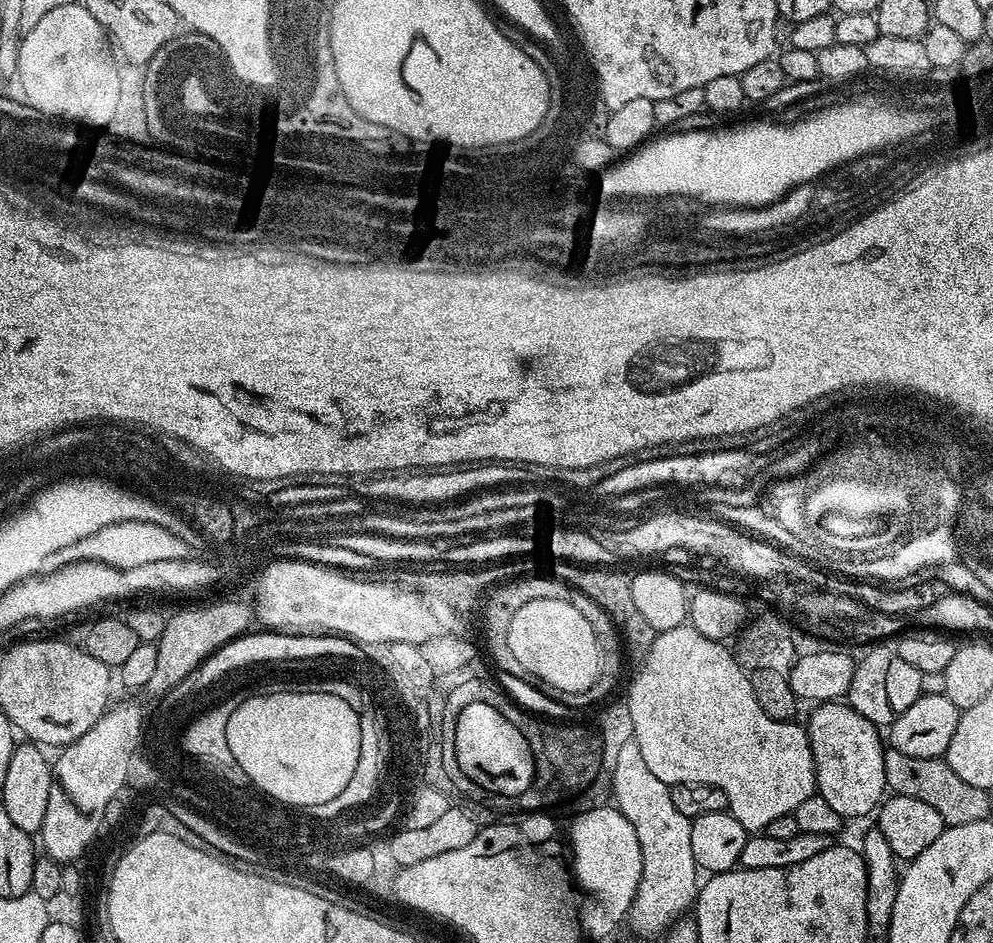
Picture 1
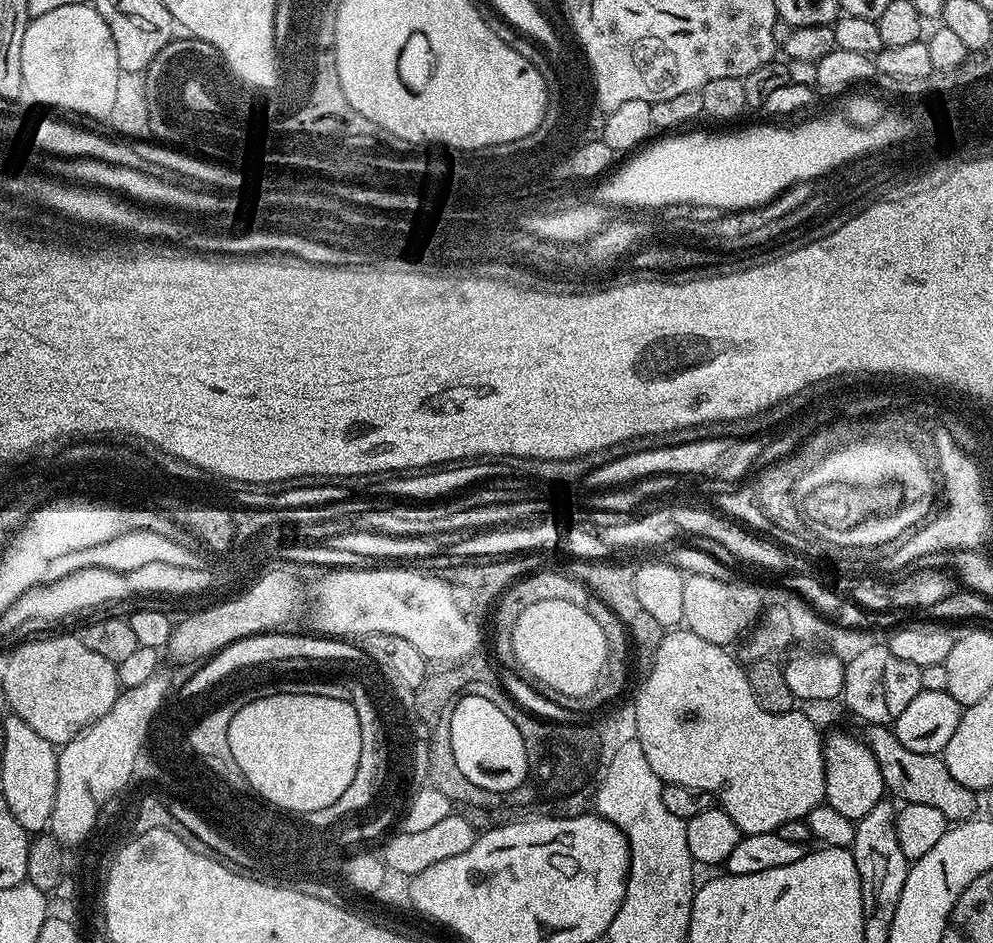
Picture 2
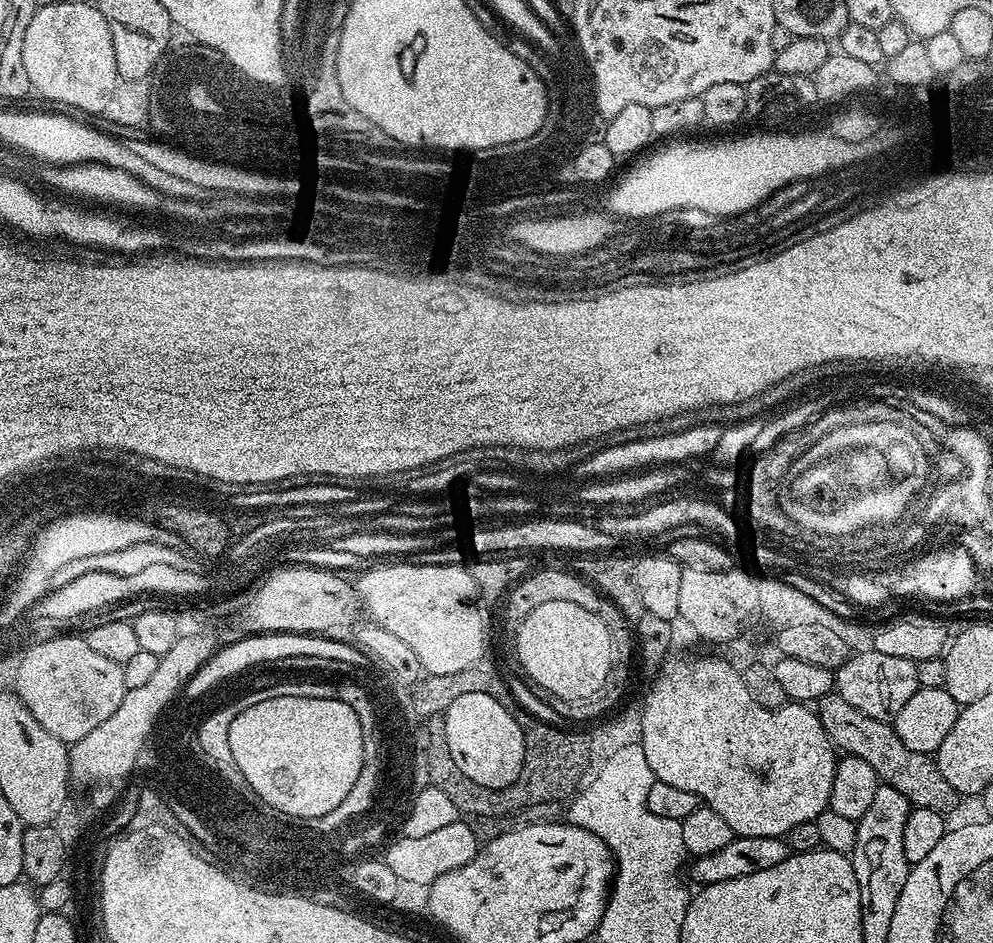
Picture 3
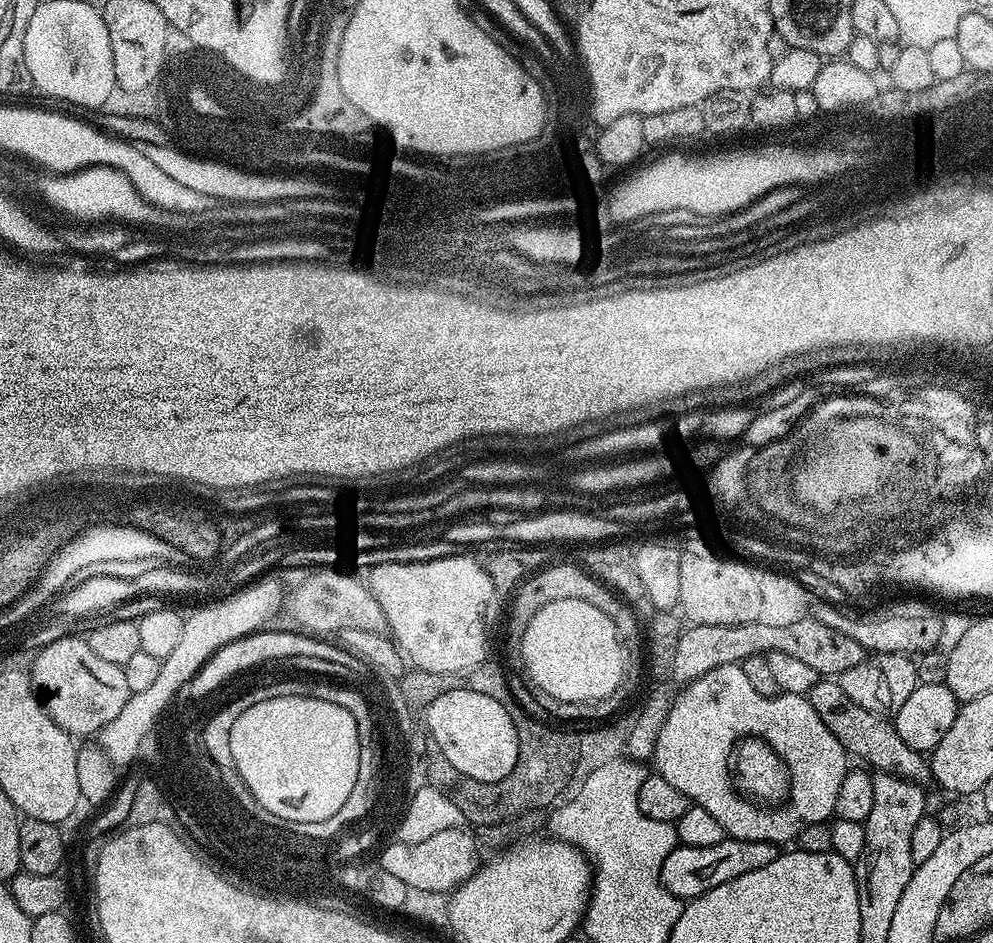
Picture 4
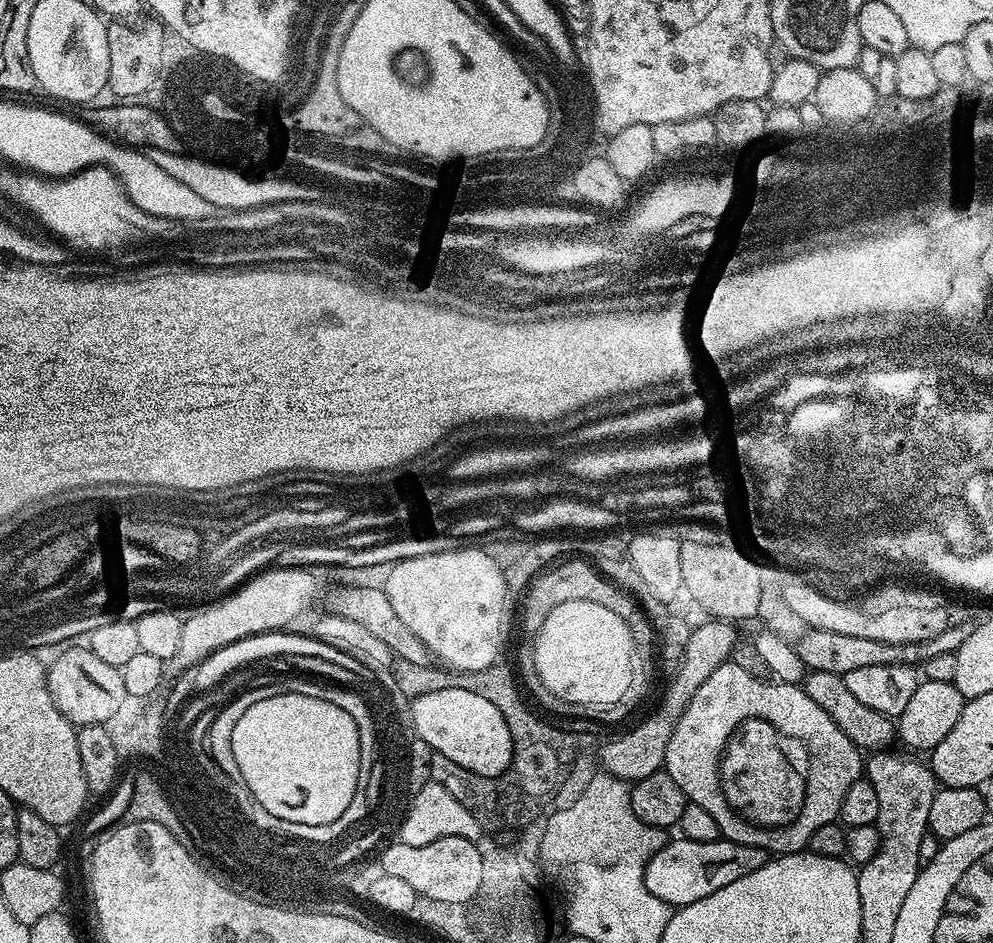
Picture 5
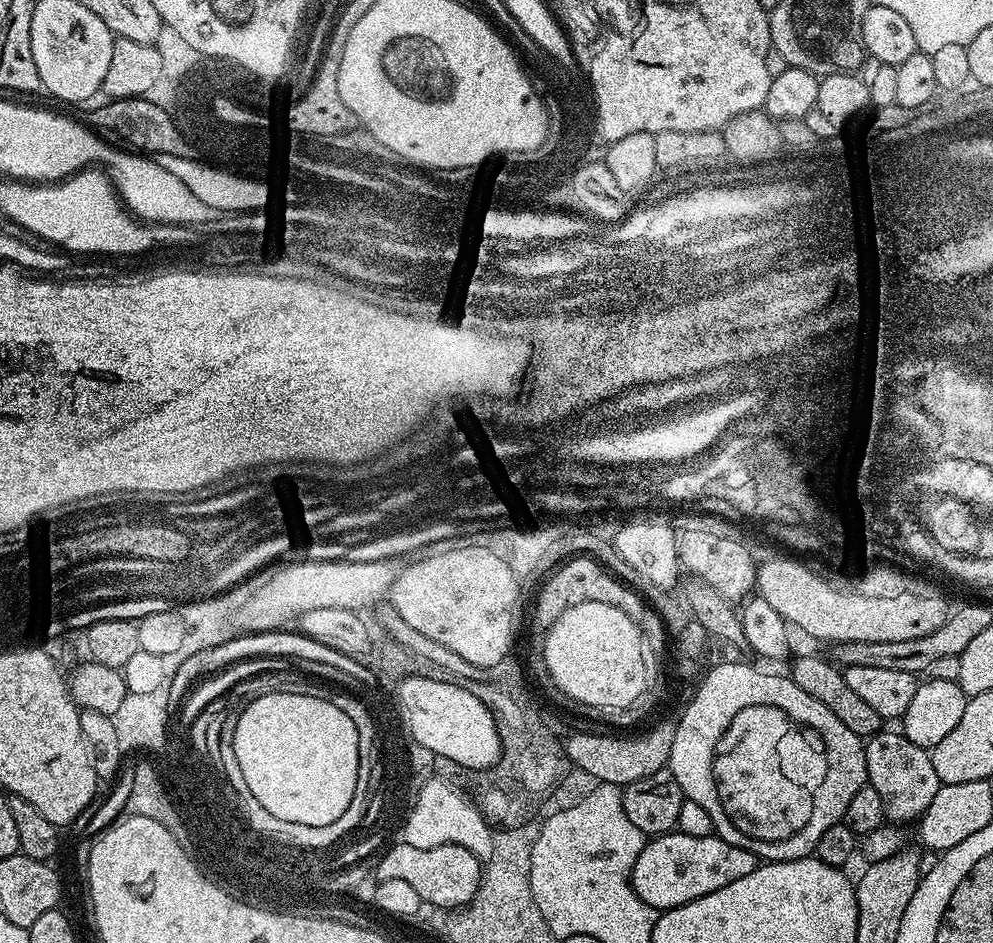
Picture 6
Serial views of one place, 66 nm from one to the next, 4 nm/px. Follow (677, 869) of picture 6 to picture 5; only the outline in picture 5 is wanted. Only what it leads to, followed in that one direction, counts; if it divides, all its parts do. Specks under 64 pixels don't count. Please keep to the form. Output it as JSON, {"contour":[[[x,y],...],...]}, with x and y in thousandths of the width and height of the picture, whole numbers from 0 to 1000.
{"contour":[[[726,889],[719,893],[699,893],[680,890],[668,895],[649,919],[651,944],[655,944],[659,952],[667,952],[667,957],[676,959],[678,964],[703,957],[703,952],[711,952],[711,948],[719,948],[719,944],[727,944],[727,940],[735,940],[735,935],[751,931],[751,927],[759,927],[759,923],[775,911],[774,905],[763,897],[751,897],[738,891]]]}

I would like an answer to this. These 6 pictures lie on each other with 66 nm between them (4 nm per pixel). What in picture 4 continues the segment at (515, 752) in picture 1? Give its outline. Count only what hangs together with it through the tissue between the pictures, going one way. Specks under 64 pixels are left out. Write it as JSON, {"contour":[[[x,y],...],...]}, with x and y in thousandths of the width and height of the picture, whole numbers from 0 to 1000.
{"contour":[[[472,733],[455,735],[454,738],[439,742],[438,750],[433,753],[433,774],[439,778],[438,785],[441,792],[447,793],[449,805],[456,812],[461,812],[466,819],[475,819],[483,827],[504,827],[506,822],[517,817],[518,811],[514,809],[517,803],[516,784],[514,783],[514,769],[512,759],[506,758],[506,753],[495,747],[495,742],[487,740],[485,737],[475,738]]]}

